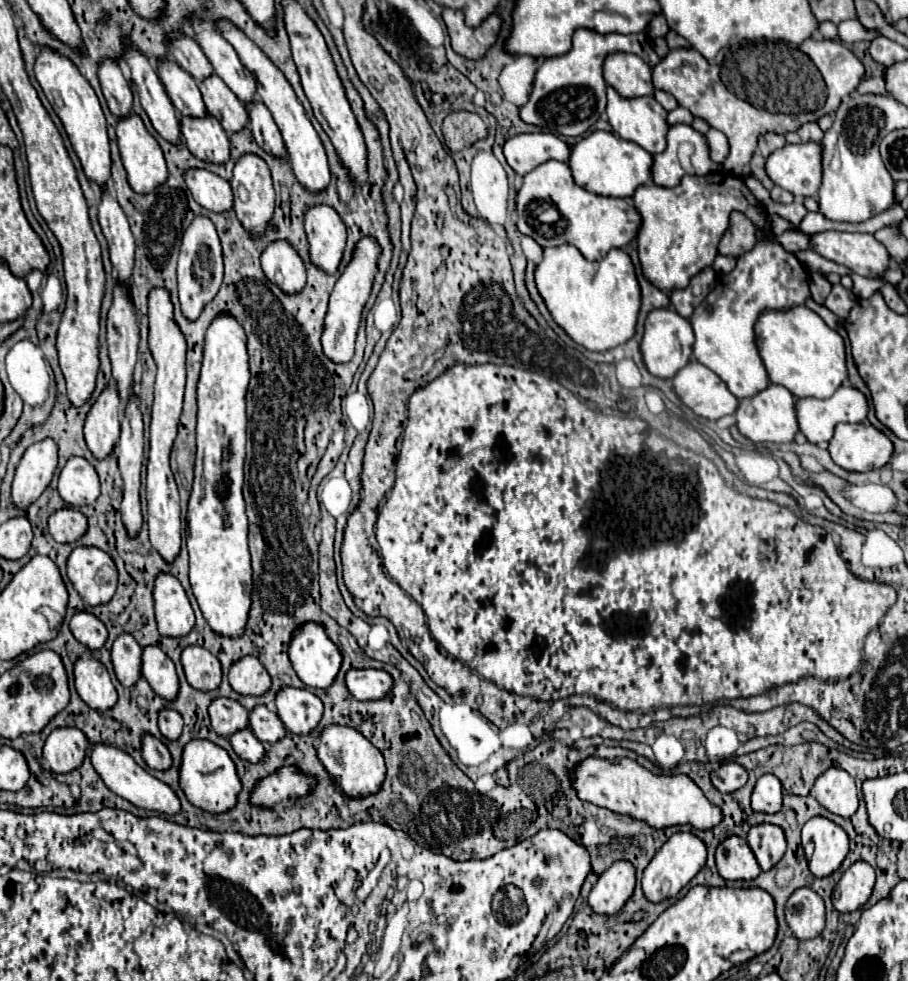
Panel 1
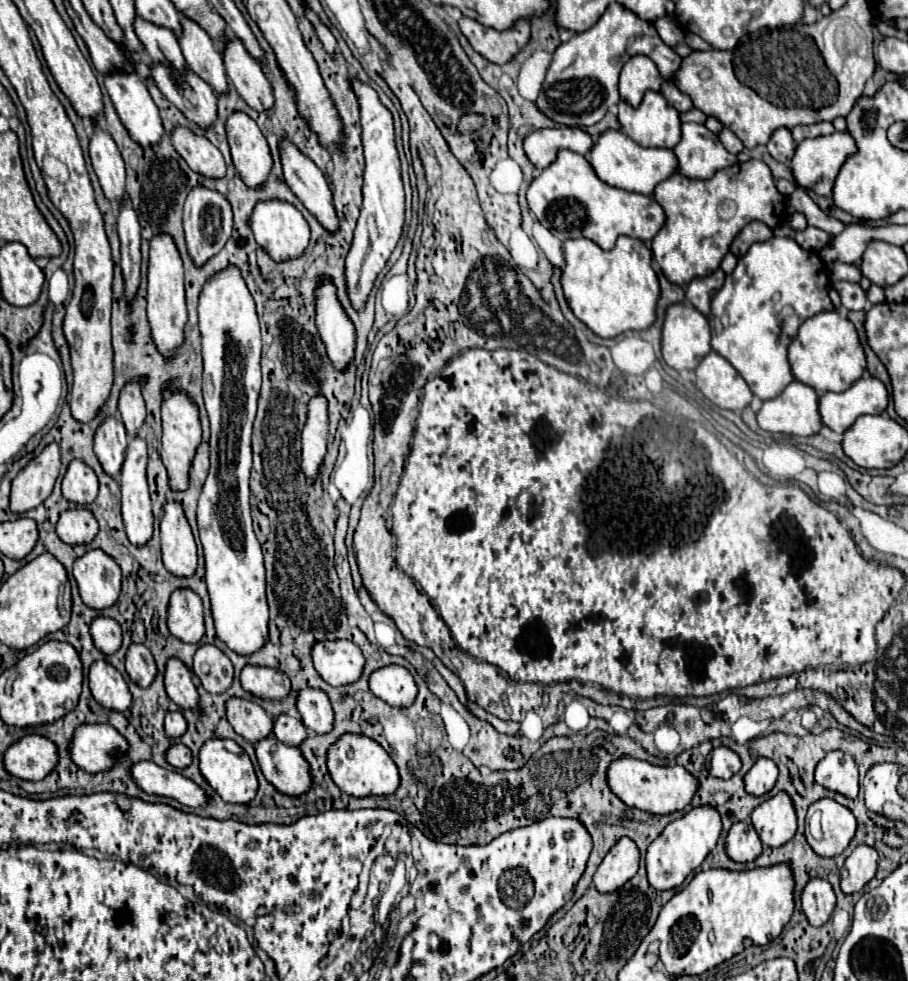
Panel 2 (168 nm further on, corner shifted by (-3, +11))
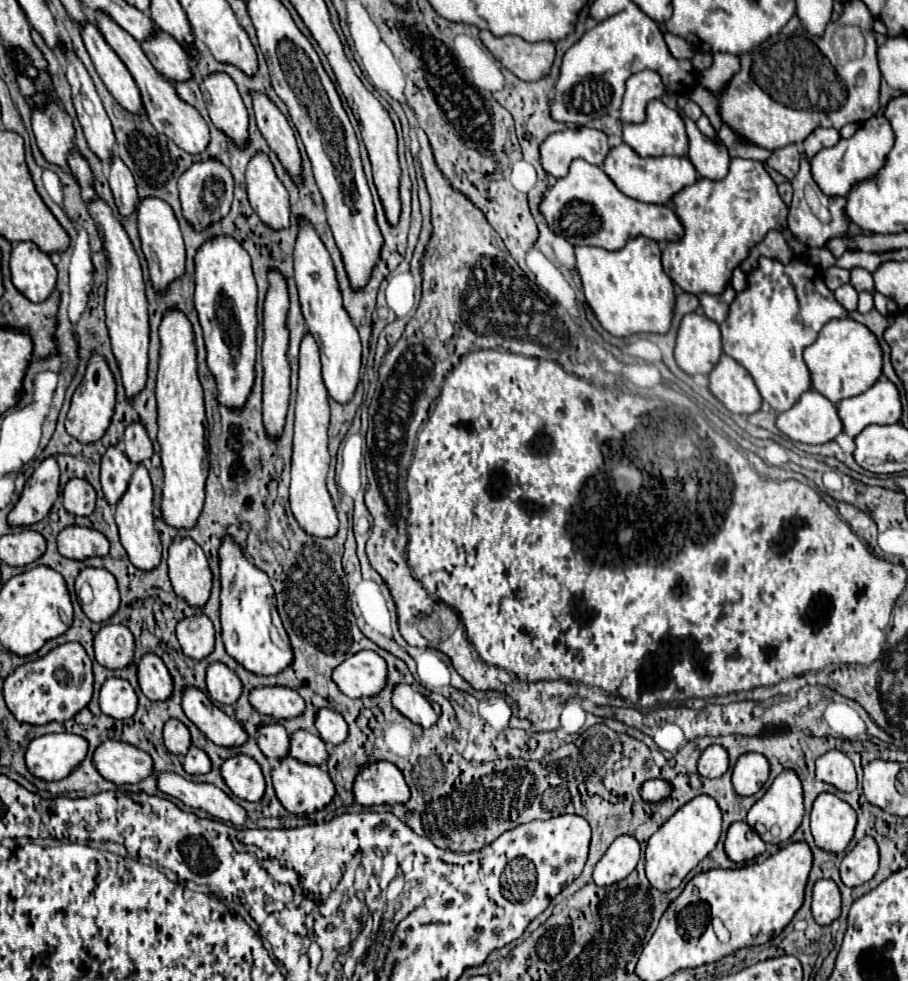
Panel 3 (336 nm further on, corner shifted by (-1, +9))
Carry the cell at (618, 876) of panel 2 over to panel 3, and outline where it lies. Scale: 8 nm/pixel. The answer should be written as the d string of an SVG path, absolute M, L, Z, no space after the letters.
M621 835L617 837L607 853L601 857L593 871L593 881L597 885L613 885L621 879L625 879L637 865L639 861L641 847L635 837L631 835Z

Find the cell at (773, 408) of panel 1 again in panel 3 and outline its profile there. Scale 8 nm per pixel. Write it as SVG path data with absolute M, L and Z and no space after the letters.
M813 389L803 393L795 407L777 417L777 427L793 441L807 445L829 443L843 431L835 403Z

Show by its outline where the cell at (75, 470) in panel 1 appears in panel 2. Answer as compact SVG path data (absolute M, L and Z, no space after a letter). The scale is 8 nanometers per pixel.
M73 459L63 477L63 497L67 501L87 505L95 501L97 489L99 489L99 483L93 469L85 465L85 461Z

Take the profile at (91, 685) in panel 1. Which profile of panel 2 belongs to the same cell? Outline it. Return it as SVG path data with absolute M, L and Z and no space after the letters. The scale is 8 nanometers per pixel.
M93 661L89 667L89 687L97 703L105 709L125 711L131 705L131 693L123 675L107 661Z

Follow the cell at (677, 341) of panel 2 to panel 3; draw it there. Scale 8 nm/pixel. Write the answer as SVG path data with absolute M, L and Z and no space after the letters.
M701 311L685 315L675 345L677 365L689 375L709 375L721 355L723 343L719 325Z

